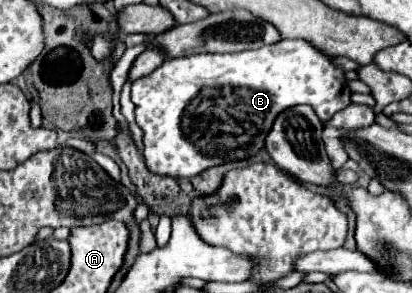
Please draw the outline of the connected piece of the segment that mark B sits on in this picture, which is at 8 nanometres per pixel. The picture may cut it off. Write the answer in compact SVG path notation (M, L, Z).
M281 39L279 43L265 45L255 51L225 55L205 53L189 55L185 59L167 59L159 69L133 83L131 101L135 103L137 125L145 131L143 155L149 171L187 179L203 173L209 167L247 159L261 151L275 117L295 105L307 103L315 109L321 121L329 121L337 111L353 103L345 71L333 63L331 55L319 51L305 39Z

